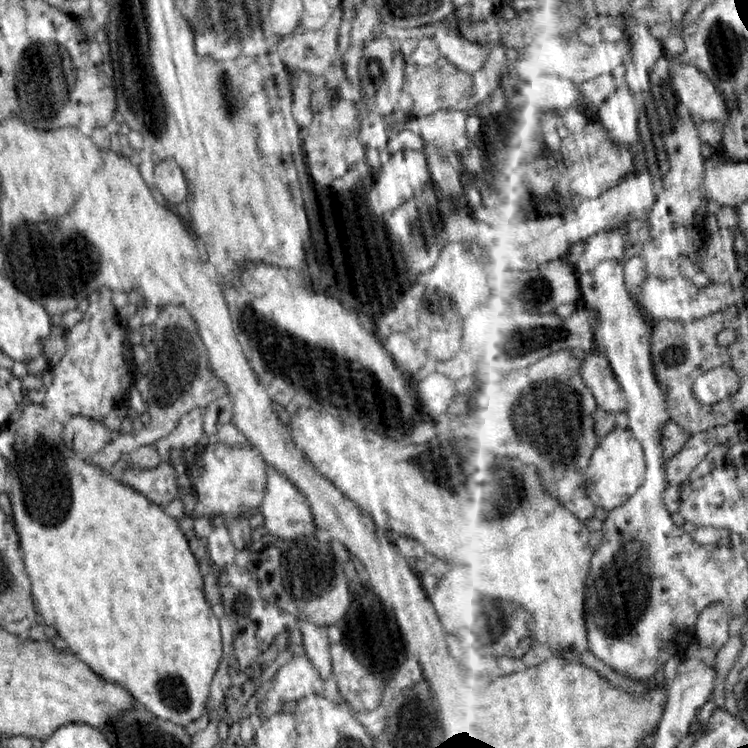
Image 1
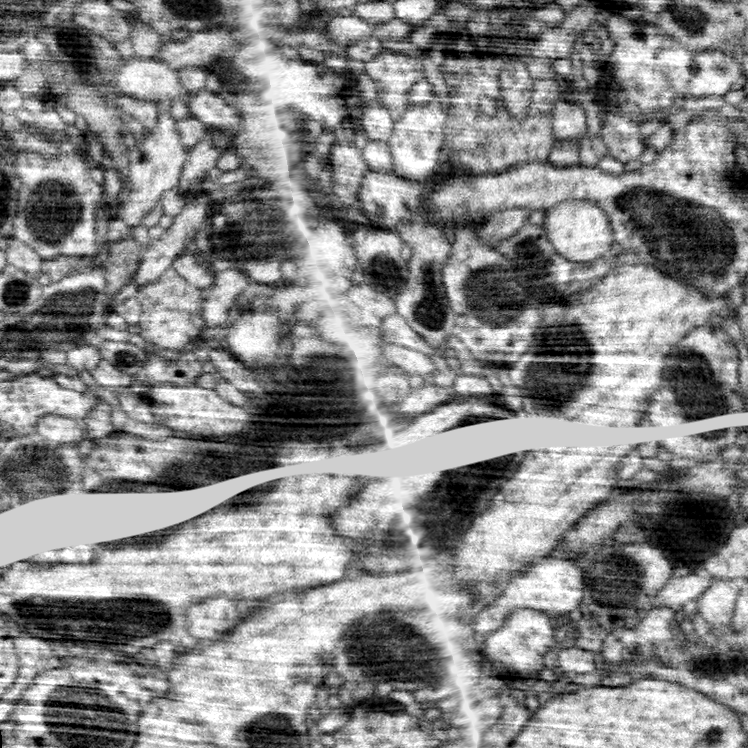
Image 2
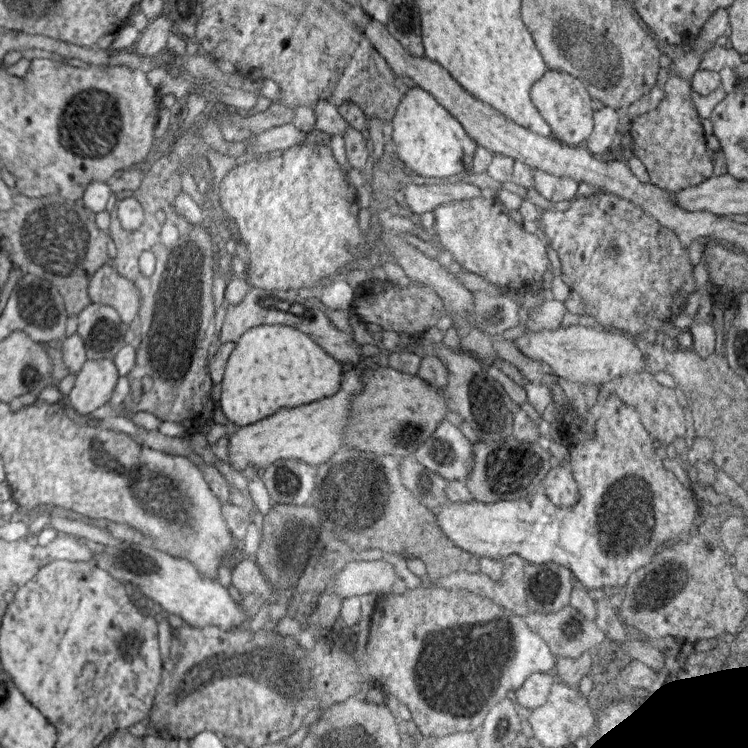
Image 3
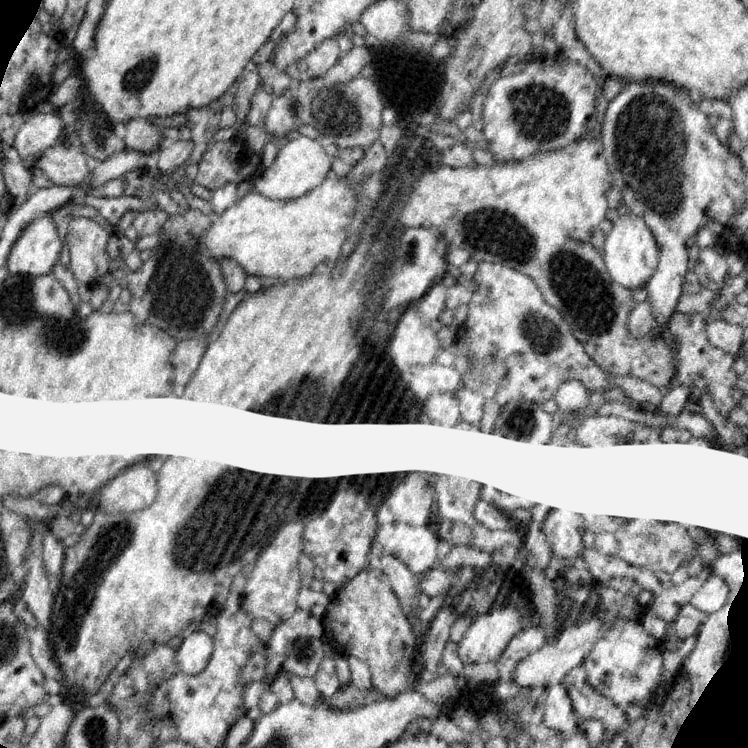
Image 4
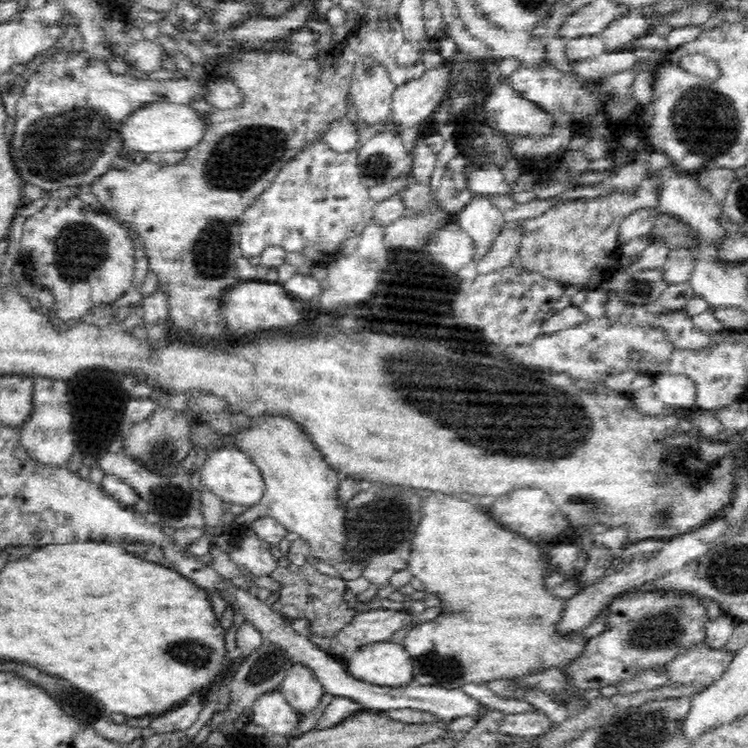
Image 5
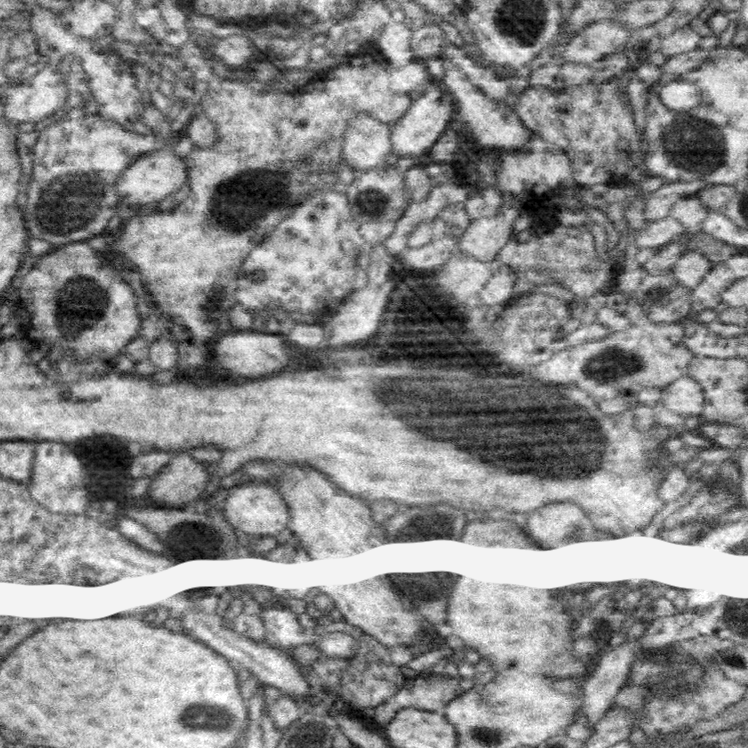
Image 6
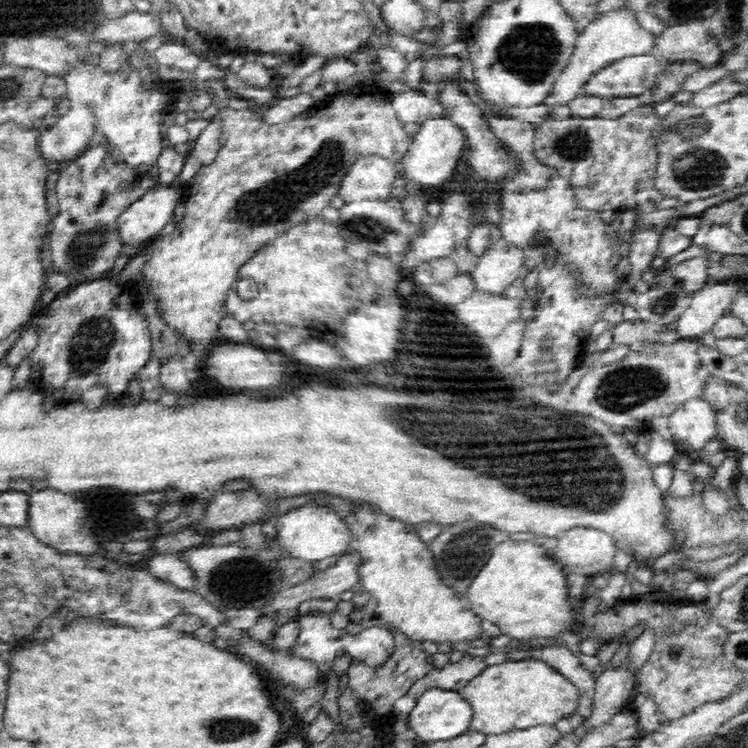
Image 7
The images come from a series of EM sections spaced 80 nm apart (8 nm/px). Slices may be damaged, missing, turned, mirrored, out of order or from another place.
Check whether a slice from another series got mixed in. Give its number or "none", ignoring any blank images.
3

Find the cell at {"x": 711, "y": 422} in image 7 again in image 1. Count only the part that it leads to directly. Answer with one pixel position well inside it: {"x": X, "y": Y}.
{"x": 285, "y": 14}

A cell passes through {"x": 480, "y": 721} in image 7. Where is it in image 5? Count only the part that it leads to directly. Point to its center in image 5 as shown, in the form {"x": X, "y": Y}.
{"x": 494, "y": 615}

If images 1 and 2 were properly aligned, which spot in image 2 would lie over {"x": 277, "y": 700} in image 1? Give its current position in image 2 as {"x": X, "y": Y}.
{"x": 735, "y": 641}

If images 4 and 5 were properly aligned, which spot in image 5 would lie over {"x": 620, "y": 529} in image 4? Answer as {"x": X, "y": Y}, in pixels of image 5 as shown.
{"x": 382, "y": 56}

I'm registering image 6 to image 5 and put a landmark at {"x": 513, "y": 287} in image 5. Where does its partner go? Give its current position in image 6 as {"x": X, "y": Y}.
{"x": 523, "y": 308}

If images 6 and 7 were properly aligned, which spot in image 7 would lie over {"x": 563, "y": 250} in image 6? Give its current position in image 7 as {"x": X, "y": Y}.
{"x": 571, "y": 279}

